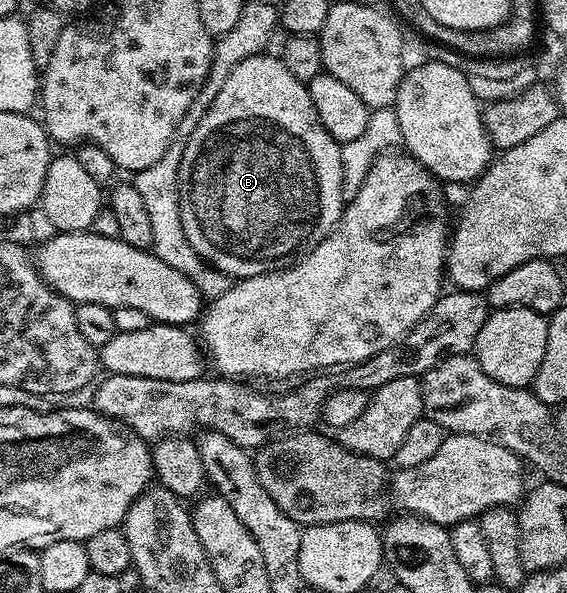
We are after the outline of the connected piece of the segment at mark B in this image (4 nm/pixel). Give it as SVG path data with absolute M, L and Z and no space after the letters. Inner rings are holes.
M259 54L244 58L244 62L240 62L236 70L232 70L232 74L228 74L220 94L216 94L212 106L208 106L204 118L200 118L200 126L196 126L192 138L188 138L188 146L184 146L184 158L180 162L180 210L184 234L188 234L188 242L192 242L192 246L212 267L219 268L225 276L231 278L273 272L289 265L295 258L311 252L338 226L338 219L341 218L344 207L340 162L342 145L332 138L332 134L328 134L328 130L324 130L320 114L316 114L316 106L312 106L309 87L300 78L296 78L296 74L292 74L292 70L288 70L288 66L284 66L284 62L277 55L270 55Z

